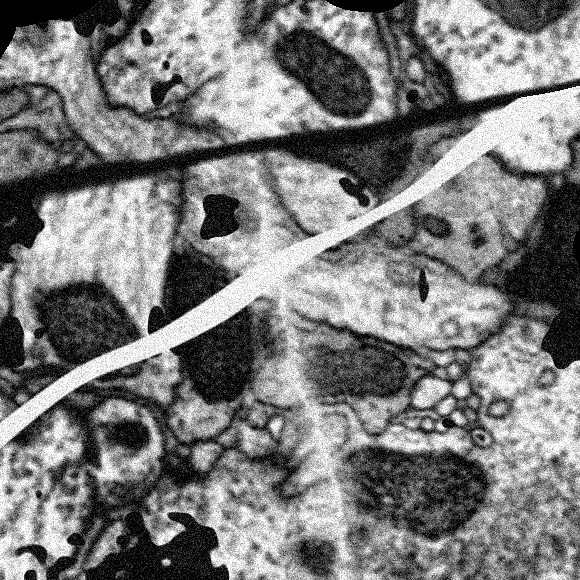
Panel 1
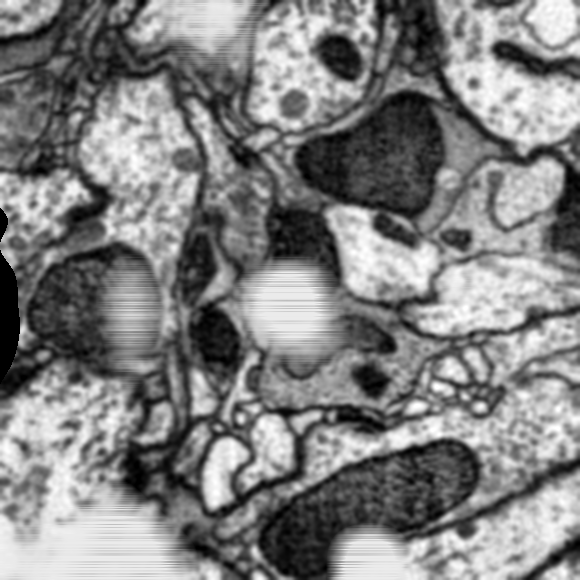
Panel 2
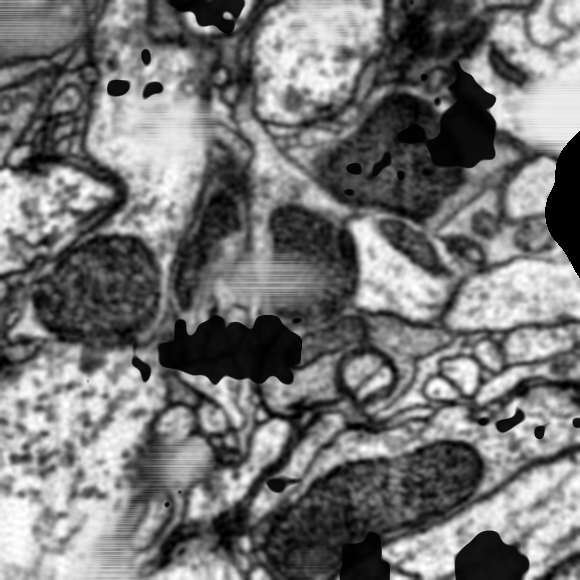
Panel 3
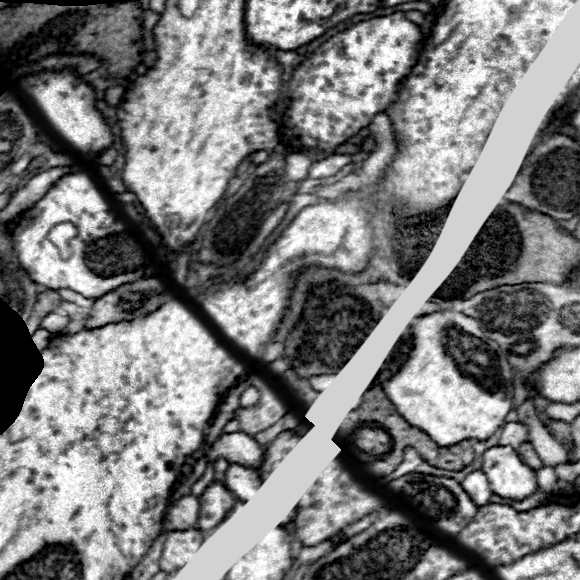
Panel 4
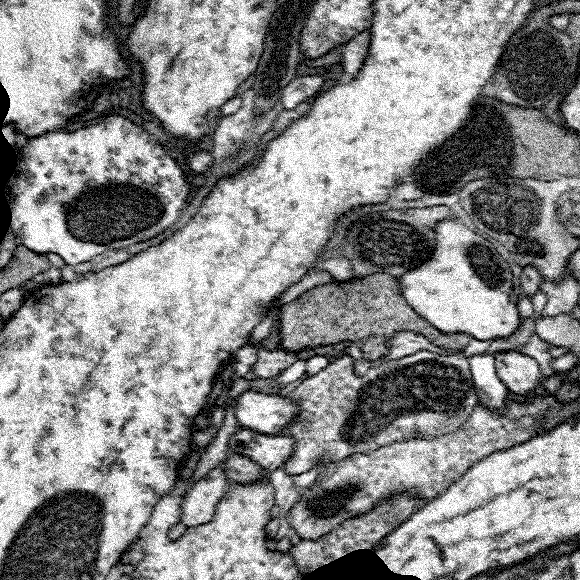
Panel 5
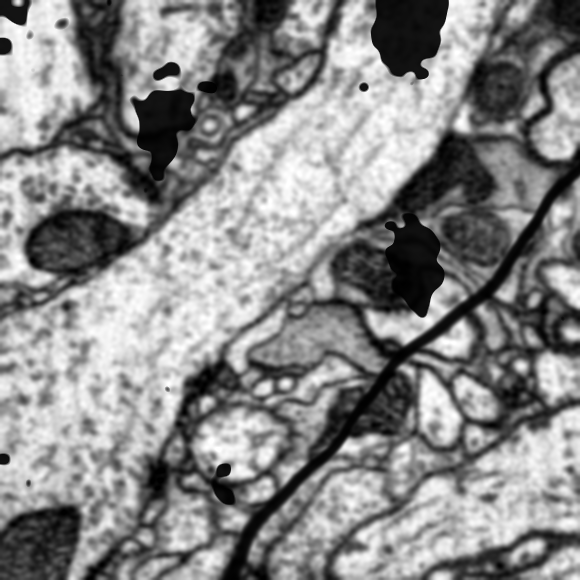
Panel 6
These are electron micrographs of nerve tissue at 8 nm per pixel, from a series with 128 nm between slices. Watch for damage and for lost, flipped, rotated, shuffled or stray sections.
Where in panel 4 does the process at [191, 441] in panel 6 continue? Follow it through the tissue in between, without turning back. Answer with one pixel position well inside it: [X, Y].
[238, 447]

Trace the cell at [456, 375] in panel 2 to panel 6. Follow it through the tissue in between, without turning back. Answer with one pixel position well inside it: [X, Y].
[478, 402]

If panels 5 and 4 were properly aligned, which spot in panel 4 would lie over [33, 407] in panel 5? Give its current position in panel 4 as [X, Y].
[39, 443]

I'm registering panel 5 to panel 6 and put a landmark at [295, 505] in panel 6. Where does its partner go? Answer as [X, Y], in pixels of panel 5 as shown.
[352, 497]

